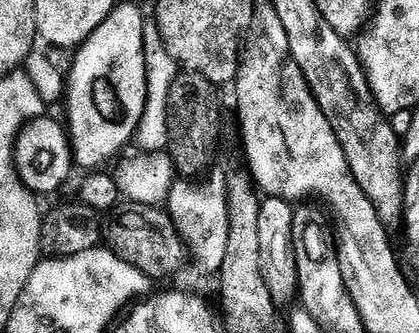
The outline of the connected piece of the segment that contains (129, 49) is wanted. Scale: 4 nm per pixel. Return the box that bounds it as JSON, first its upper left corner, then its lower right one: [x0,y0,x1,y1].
[65,18,149,172]

